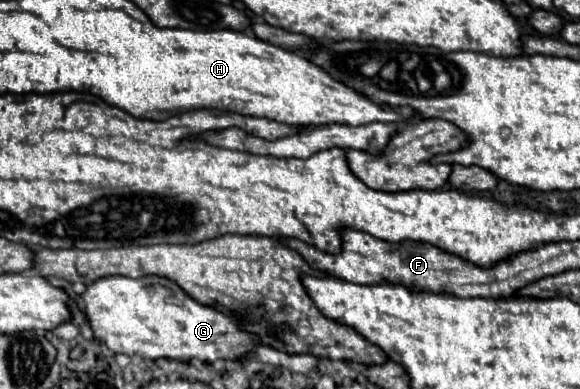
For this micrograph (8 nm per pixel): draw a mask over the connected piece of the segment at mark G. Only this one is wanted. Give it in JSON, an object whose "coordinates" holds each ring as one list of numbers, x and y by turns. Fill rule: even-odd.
{"coordinates":[[104,276,86,286,82,300,84,300,84,314,94,332,94,338,98,342,104,342,114,354,128,354,128,356,138,354,144,360,170,358,170,360,180,360,180,362,198,358,198,360,210,364,218,358,238,360,258,344,258,338,242,332,236,326,234,318,230,318,210,306,198,304,188,294,184,294,178,284,174,284,168,278,144,276,144,278,134,280,134,278,126,278,126,276]]}

